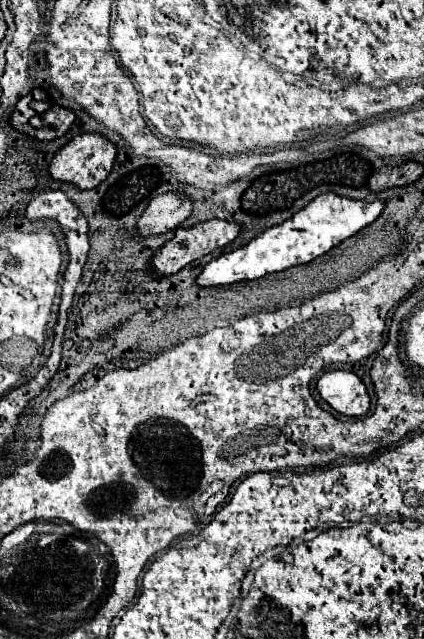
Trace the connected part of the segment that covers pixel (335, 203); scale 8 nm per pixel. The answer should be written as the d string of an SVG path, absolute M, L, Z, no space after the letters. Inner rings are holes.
M323 193L321 197L313 199L305 209L295 213L291 219L287 219L281 225L275 225L261 235L257 235L249 245L225 253L217 259L217 263L207 263L201 275L197 277L199 287L221 287L221 285L233 285L241 281L257 281L265 275L285 271L295 265L305 265L317 259L319 255L325 255L329 249L337 247L347 237L355 235L359 229L373 223L379 213L383 211L383 201L353 201L339 197L335 193Z

